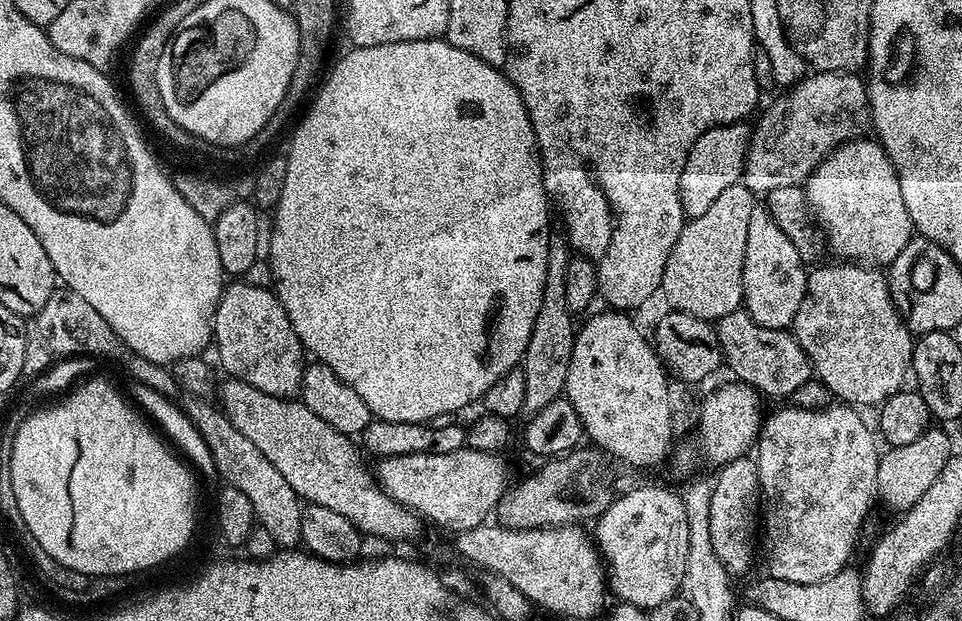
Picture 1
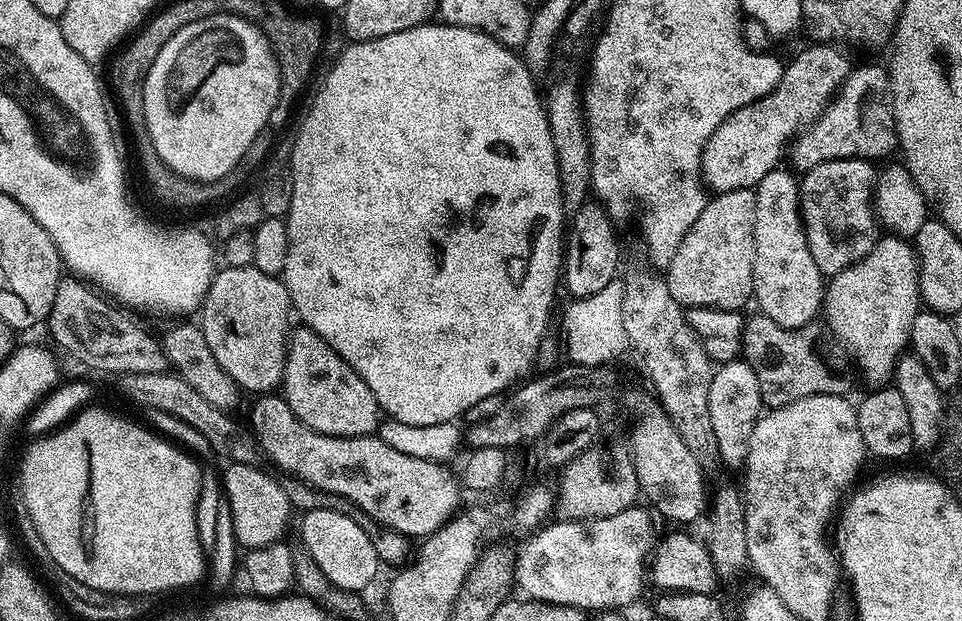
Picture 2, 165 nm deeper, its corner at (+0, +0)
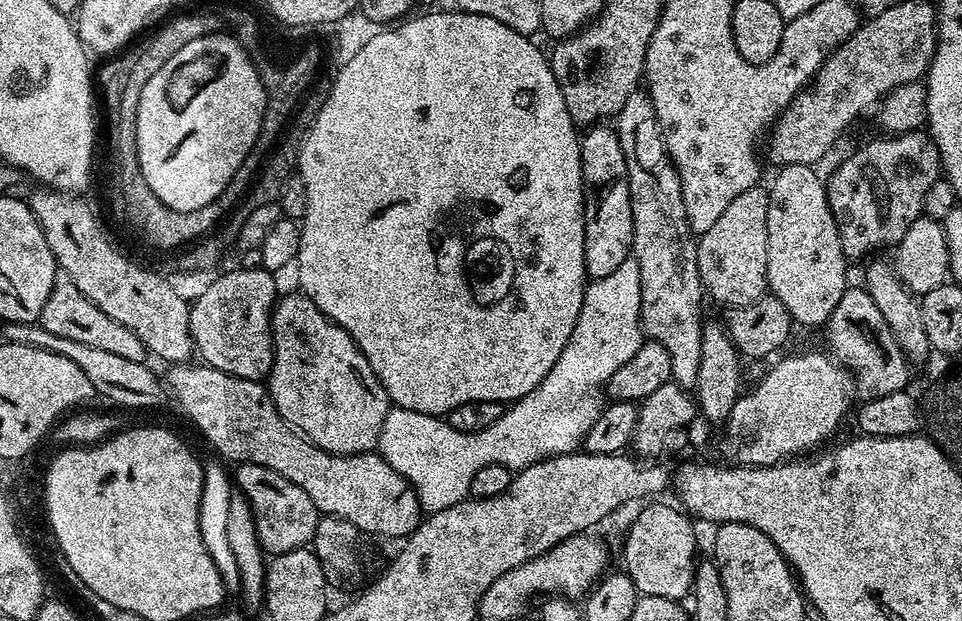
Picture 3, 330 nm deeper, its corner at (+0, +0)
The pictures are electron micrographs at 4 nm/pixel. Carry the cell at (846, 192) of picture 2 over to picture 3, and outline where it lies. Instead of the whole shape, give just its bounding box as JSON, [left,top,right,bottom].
[826,130,942,262]

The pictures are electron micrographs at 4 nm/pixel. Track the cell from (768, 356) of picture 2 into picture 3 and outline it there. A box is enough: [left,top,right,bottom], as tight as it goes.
[822,286,910,401]

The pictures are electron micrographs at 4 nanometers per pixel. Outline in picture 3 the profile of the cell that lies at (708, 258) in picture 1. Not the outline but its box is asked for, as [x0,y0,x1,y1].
[696,186,770,308]

